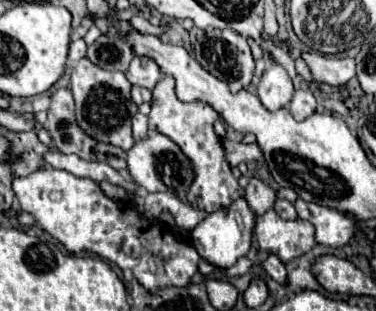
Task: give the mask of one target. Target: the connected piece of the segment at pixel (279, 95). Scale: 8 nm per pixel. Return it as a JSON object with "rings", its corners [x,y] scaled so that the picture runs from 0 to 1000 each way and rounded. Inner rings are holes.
{"rings":[[[718,209],[686,273],[686,312],[713,357],[739,357],[761,344],[777,318],[782,280],[750,209]]]}

